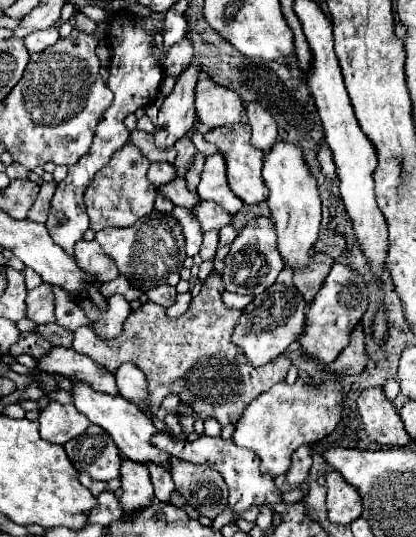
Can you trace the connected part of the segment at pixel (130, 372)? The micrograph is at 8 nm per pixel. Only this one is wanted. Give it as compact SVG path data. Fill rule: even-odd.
M123 363L117 373L117 389L119 395L125 397L129 403L135 403L143 413L149 415L147 409L147 379L141 369L137 369L133 363Z

